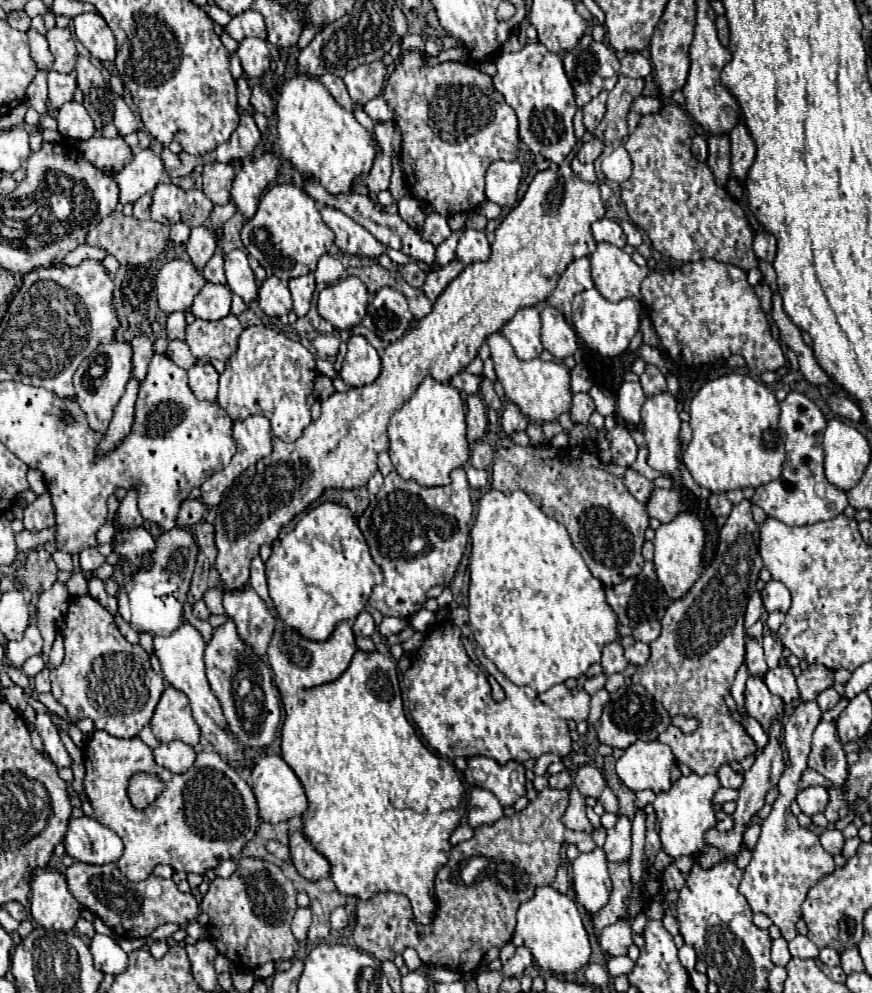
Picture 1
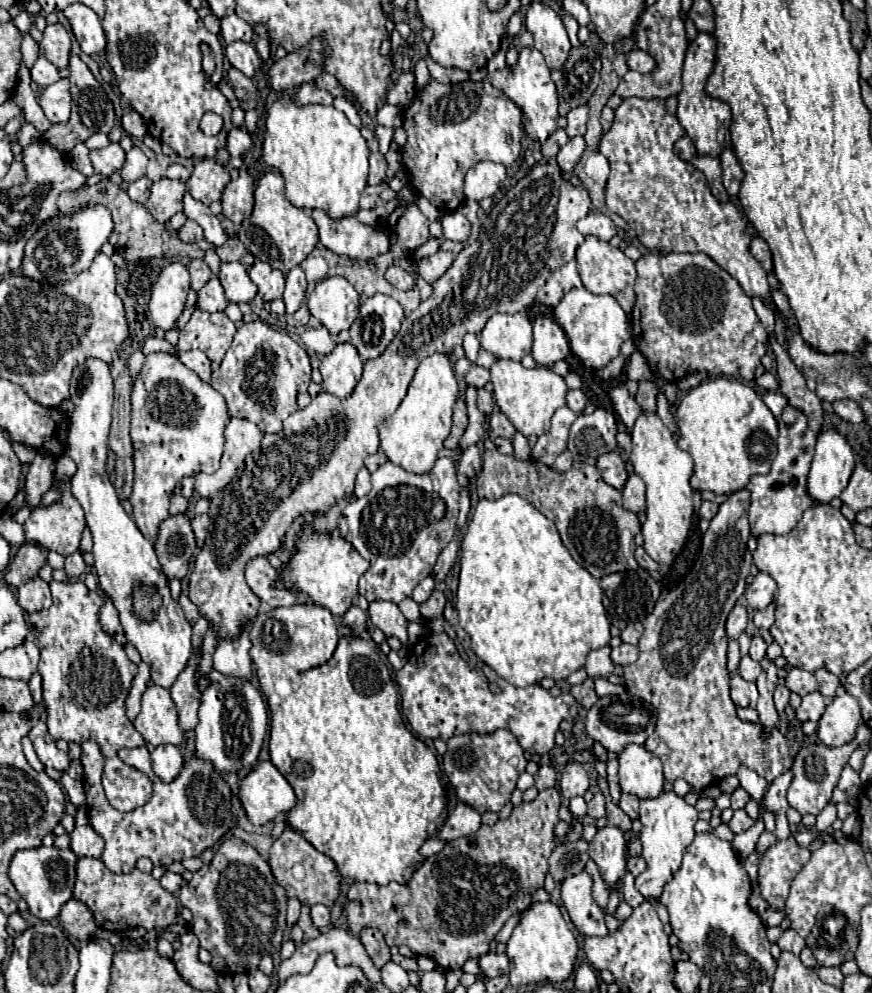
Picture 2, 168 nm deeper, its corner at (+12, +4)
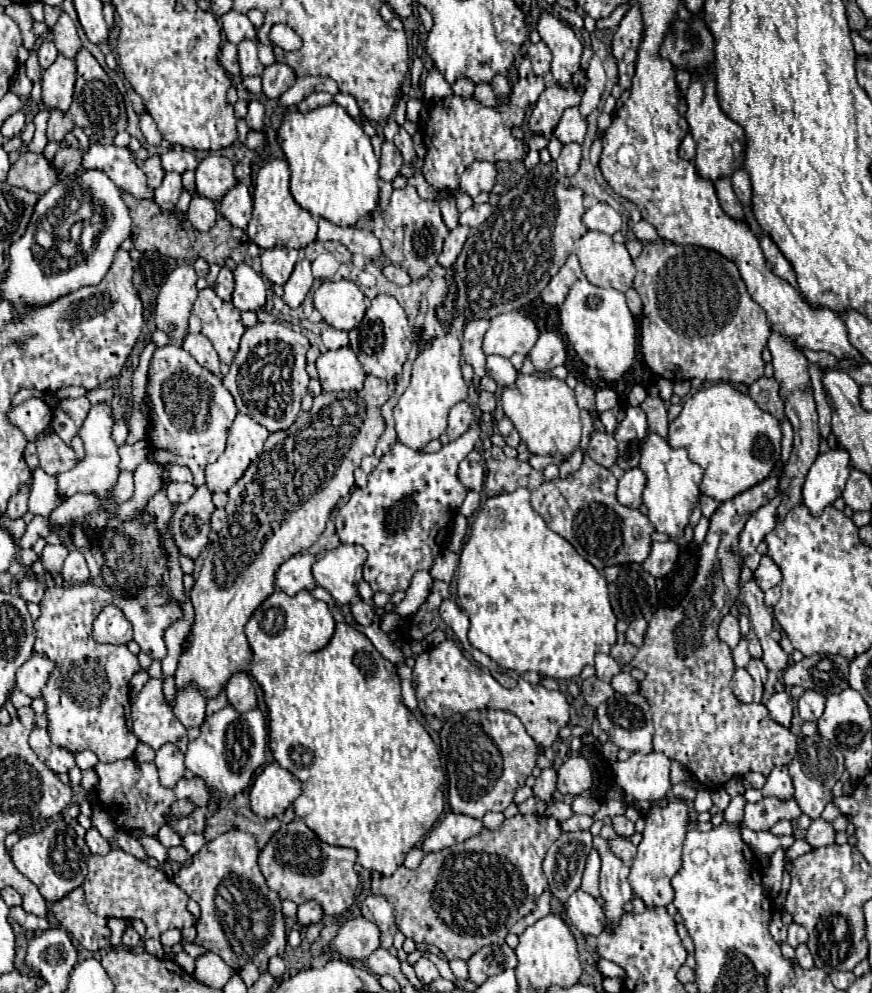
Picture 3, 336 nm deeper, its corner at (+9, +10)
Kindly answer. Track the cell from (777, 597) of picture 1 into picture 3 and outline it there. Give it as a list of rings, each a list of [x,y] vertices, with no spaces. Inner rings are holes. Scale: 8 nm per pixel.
[[[762,557],[758,569],[754,571],[754,577],[756,577],[756,583],[760,585],[760,589],[768,591],[776,585],[782,583],[782,573],[780,573],[780,567],[770,559],[770,557]]]

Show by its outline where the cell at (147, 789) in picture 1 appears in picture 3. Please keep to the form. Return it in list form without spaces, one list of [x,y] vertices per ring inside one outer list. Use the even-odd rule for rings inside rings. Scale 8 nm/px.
[[[48,579],[46,593],[40,601],[42,613],[34,621],[34,629],[36,629],[34,651],[40,657],[48,657],[54,663],[54,671],[50,673],[48,683],[42,689],[50,739],[56,747],[62,747],[70,753],[94,751],[102,763],[134,757],[138,745],[138,737],[132,735],[126,717],[126,713],[130,713],[130,679],[134,673],[140,671],[138,657],[132,655],[124,645],[98,645],[92,639],[92,623],[98,617],[98,613],[110,603],[114,603],[112,591],[106,591],[92,583],[58,585],[52,579]]]

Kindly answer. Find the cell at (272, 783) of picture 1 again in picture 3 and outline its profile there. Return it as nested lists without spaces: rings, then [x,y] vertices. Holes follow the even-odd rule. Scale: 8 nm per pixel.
[[[270,763],[250,789],[250,805],[258,817],[280,817],[300,793],[300,781],[278,763]]]

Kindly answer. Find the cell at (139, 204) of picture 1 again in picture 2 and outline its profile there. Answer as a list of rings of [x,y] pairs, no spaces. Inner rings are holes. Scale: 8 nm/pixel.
[[[141,177],[129,185],[127,195],[137,203],[145,203],[149,199],[149,187],[151,187],[151,181],[147,177]]]

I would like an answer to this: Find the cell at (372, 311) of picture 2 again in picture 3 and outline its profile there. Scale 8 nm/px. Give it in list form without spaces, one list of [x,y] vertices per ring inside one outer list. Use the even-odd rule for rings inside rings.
[[[376,295],[362,323],[350,333],[350,349],[356,353],[366,375],[374,375],[386,381],[394,381],[402,375],[402,365],[412,347],[412,329],[402,305],[390,295]]]

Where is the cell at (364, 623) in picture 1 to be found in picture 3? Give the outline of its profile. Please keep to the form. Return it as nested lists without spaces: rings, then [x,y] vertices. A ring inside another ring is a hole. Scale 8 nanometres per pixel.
[[[364,601],[352,603],[352,605],[350,605],[350,611],[352,611],[354,619],[356,619],[360,625],[364,625],[364,627],[370,625],[372,619],[374,619],[374,609],[372,609],[372,605],[368,605],[368,603],[364,603]]]

